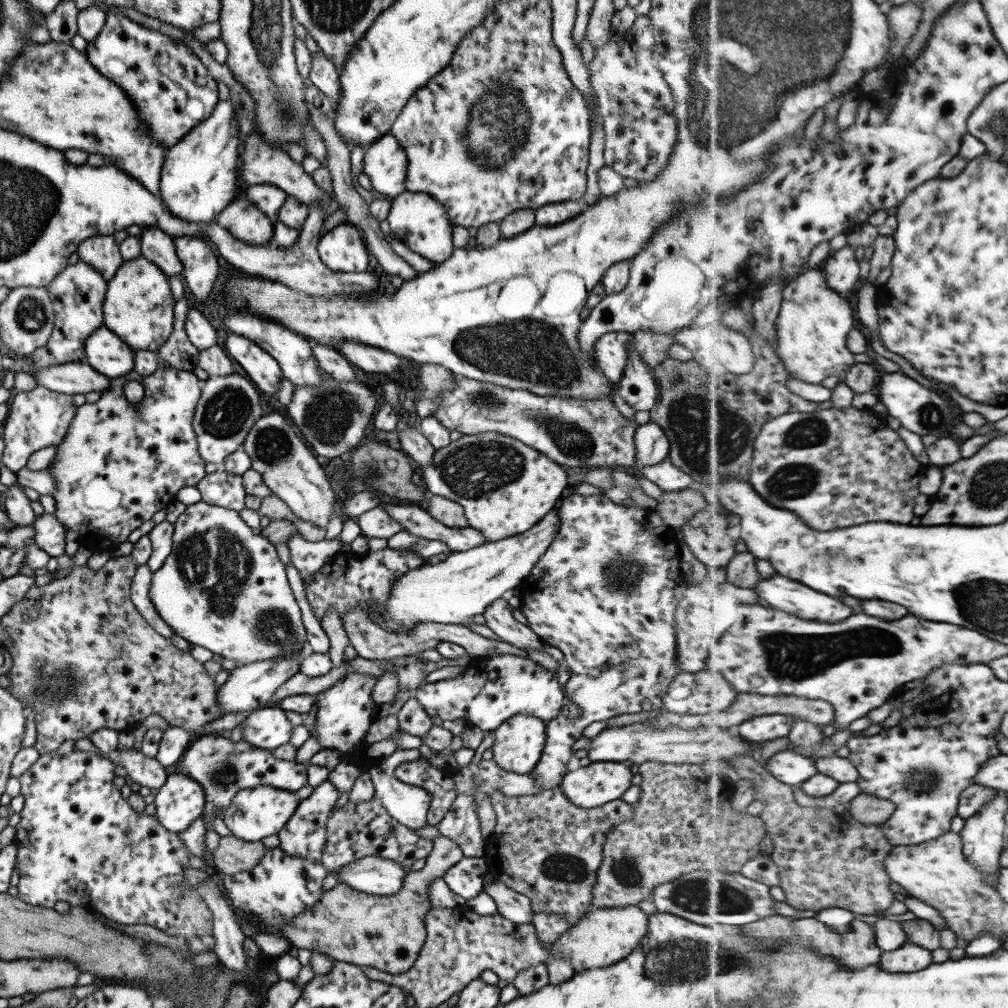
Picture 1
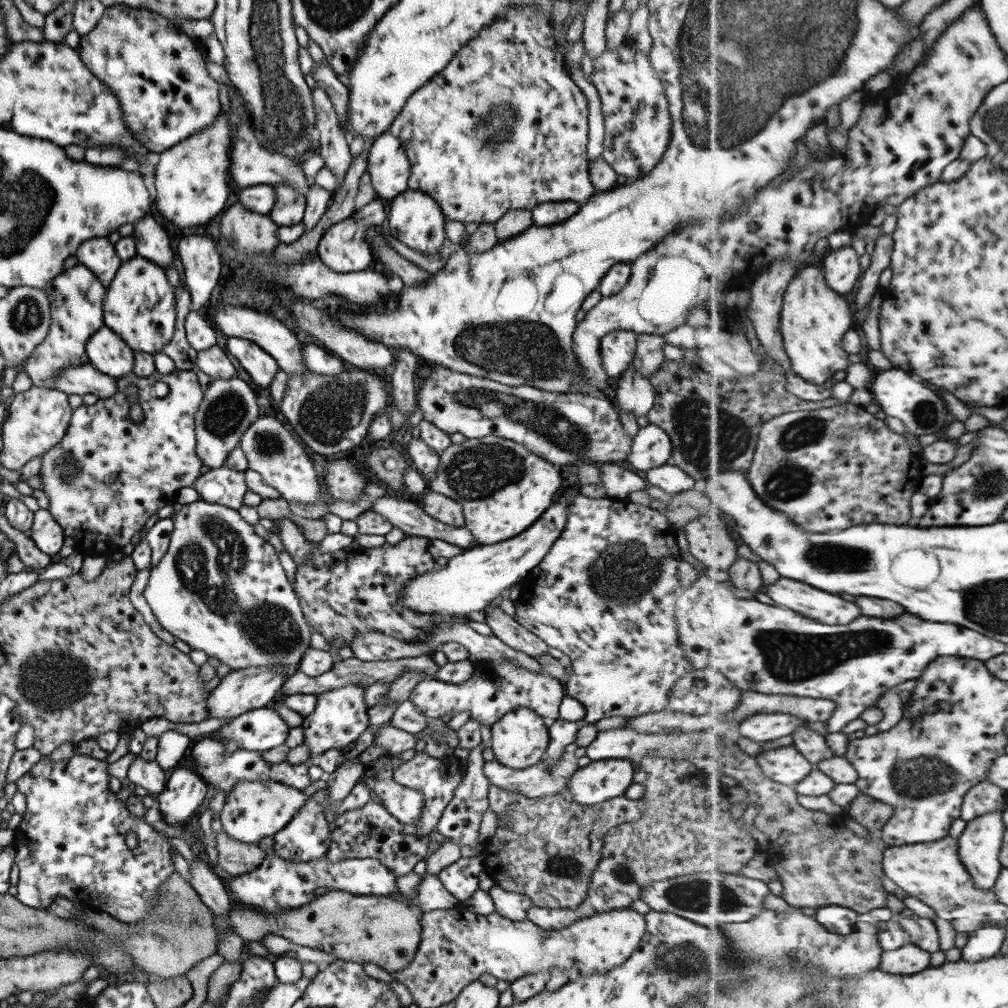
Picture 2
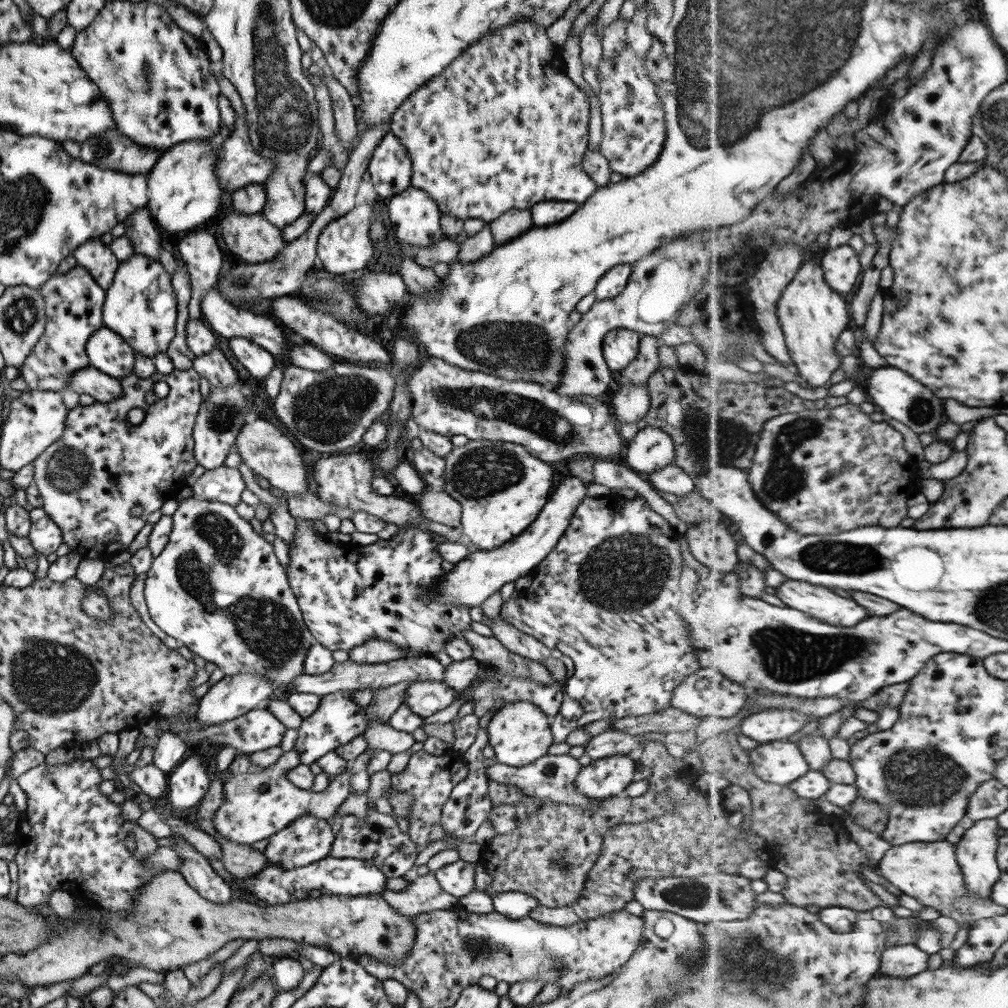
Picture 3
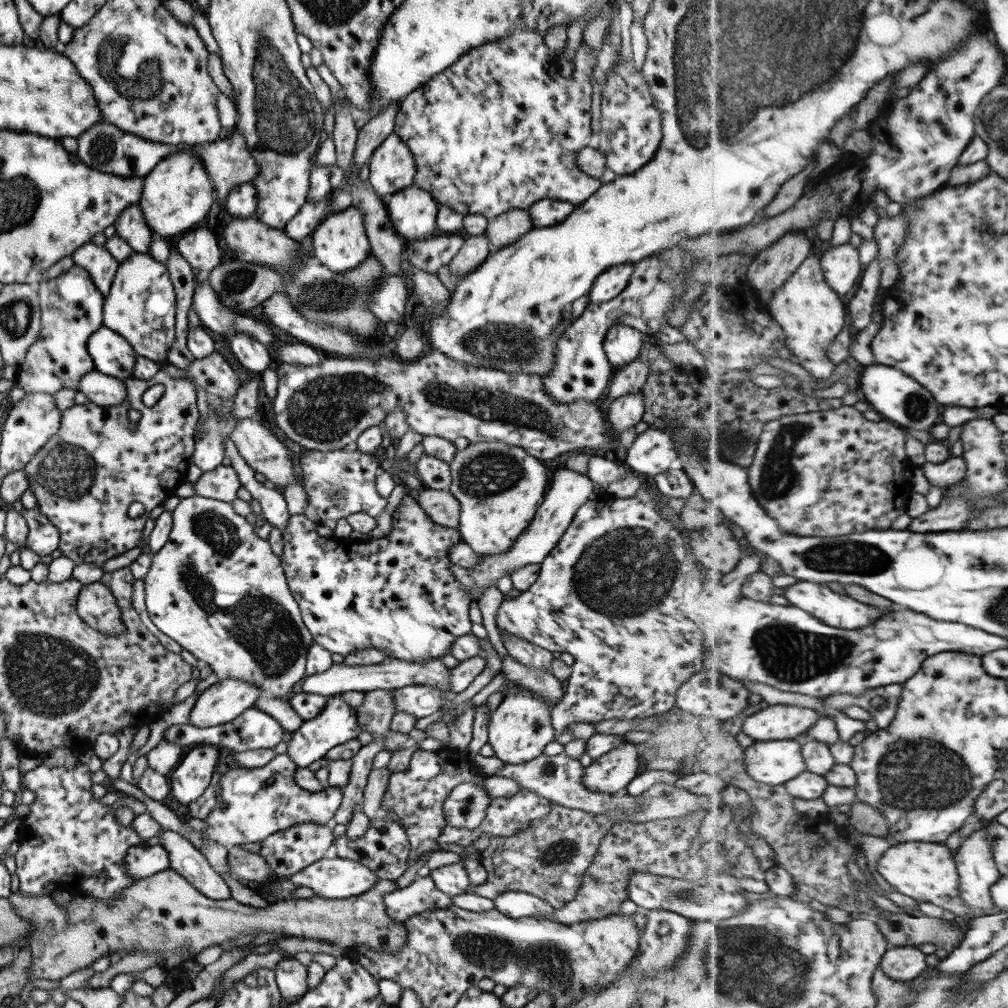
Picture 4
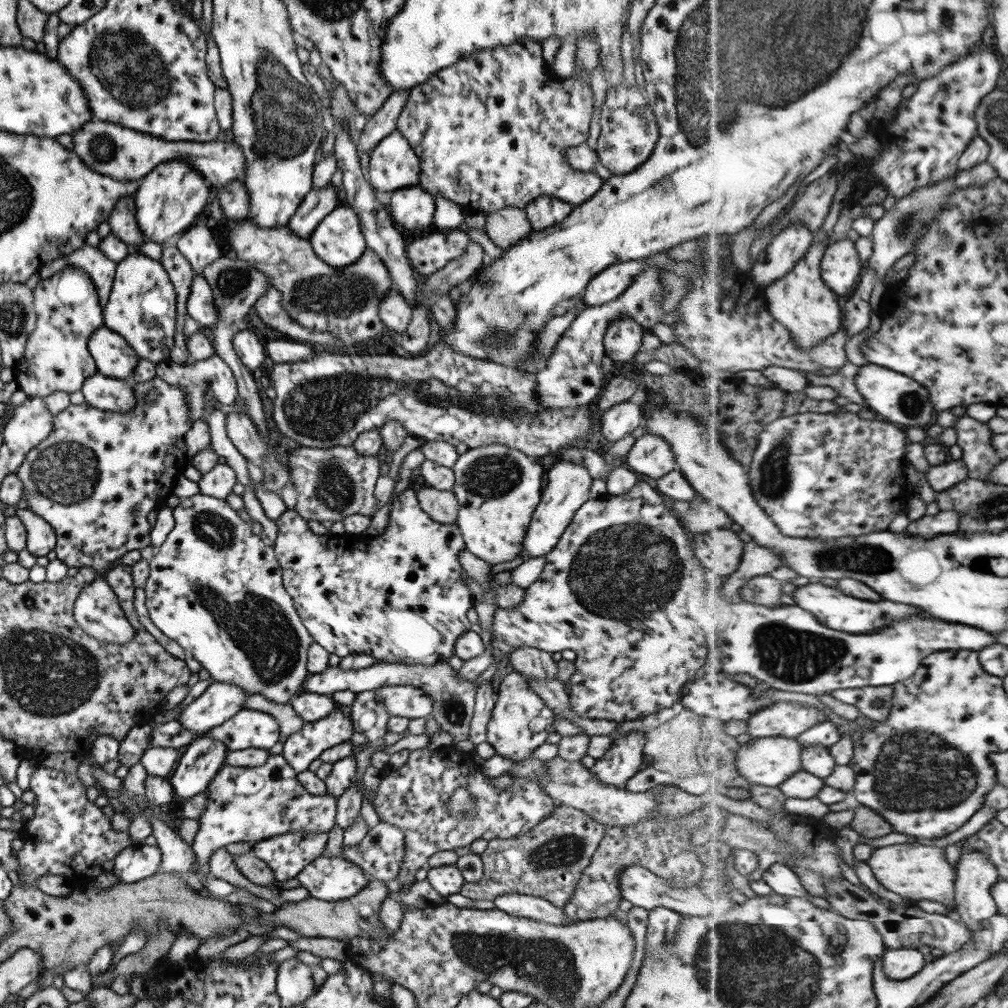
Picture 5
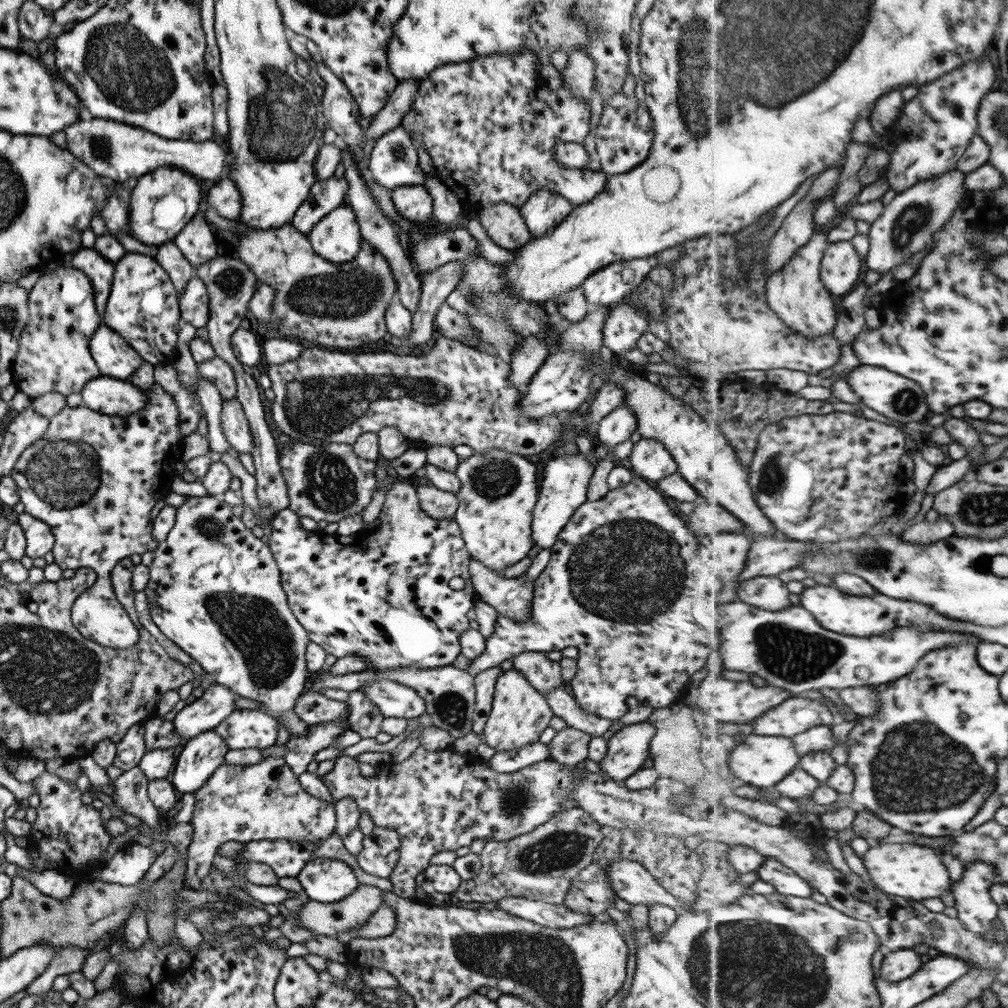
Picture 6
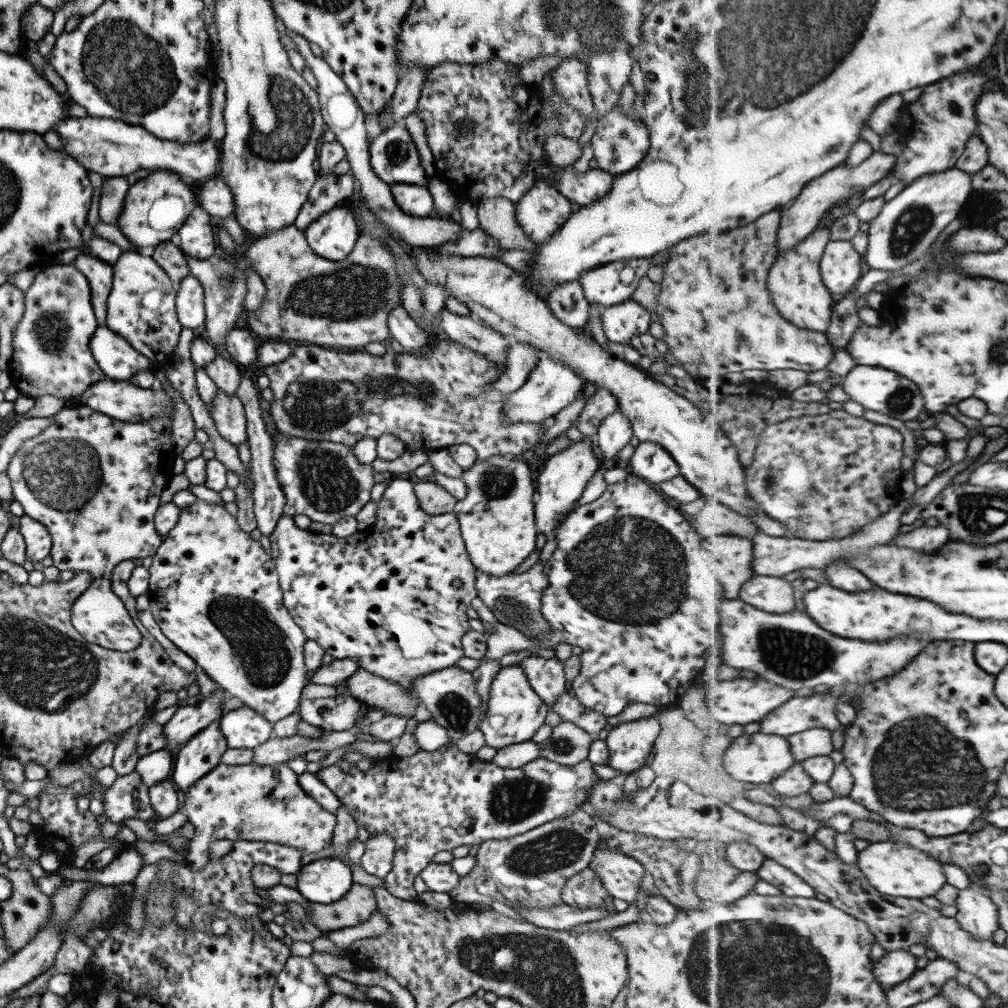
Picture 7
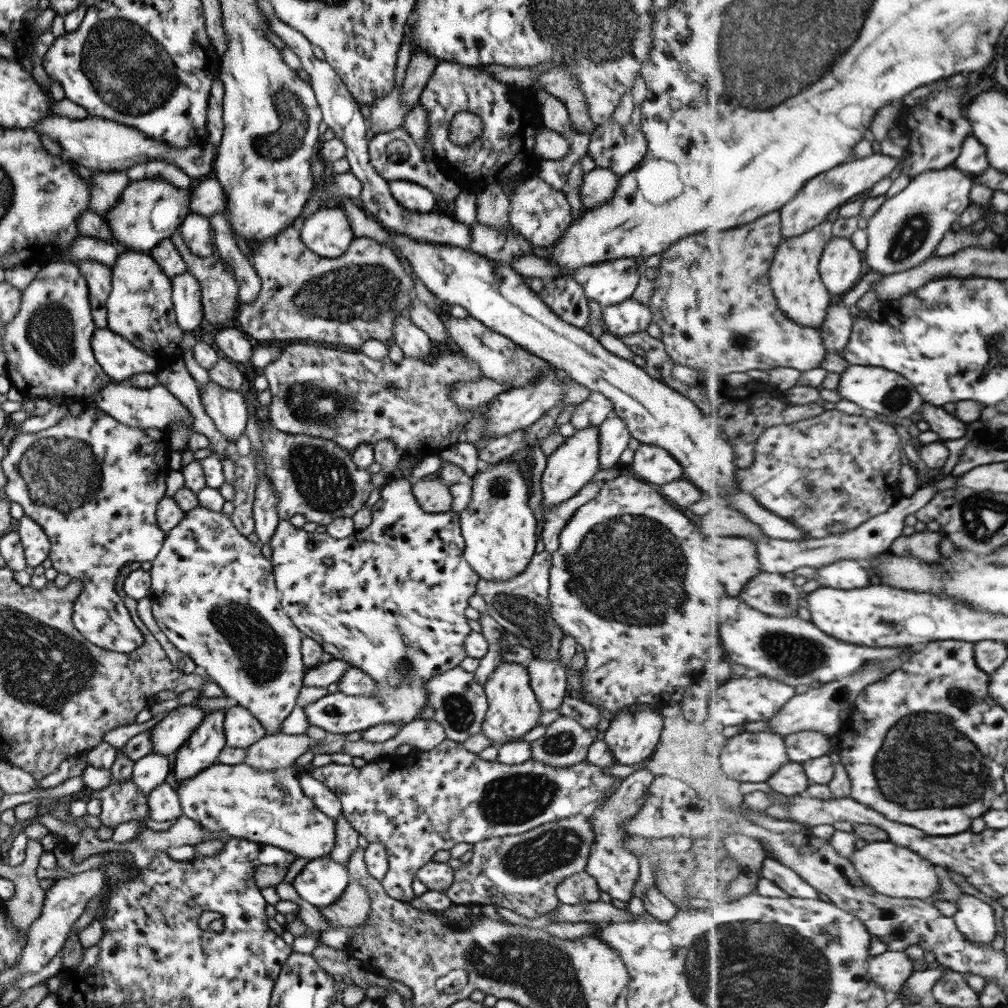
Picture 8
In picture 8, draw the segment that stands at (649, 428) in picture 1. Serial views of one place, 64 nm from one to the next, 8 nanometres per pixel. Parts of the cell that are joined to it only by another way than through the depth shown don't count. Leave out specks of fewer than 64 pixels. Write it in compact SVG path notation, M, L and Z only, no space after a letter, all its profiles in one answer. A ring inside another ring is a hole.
M640 443L630 465L637 478L656 488L685 478L681 465L666 450L650 444Z

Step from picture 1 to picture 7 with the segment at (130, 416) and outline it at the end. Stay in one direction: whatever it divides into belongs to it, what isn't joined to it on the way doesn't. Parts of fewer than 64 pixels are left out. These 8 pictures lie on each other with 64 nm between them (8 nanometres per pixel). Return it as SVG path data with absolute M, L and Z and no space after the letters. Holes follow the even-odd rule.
M78 404L64 406L52 420L37 436L24 440L7 463L4 473L9 477L13 500L22 506L24 516L47 529L52 543L49 556L57 570L91 575L89 588L73 601L70 612L73 628L87 642L100 648L131 651L139 645L139 631L121 599L111 591L110 577L112 570L123 560L153 557L162 542L162 537L155 532L153 520L160 505L159 494L174 475L171 464L178 455L173 450L170 436L171 415L131 423L109 418Z

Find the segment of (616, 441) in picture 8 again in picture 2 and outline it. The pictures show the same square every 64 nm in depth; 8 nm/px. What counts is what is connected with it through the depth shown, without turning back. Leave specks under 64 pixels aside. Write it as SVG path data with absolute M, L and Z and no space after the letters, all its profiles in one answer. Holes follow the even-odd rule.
M624 370L619 377L614 399L611 402L617 411L624 410L633 416L643 416L652 407L654 392L647 376L641 376L638 372Z

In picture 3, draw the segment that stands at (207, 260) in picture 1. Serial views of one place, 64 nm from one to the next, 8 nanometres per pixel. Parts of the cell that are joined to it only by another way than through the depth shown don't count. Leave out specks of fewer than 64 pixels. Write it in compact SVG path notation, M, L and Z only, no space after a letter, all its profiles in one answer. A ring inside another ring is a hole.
M207 227L194 233L183 233L171 241L171 247L187 267L191 283L188 319L200 320L200 298L213 288L221 268L222 253L212 231Z

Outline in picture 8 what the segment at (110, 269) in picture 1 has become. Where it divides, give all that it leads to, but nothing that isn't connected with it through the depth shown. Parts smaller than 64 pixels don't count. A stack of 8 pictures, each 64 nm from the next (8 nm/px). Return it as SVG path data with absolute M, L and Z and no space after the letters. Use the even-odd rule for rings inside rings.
M93 260L77 262L76 266L86 280L95 328L106 328L105 301L110 291L110 267Z

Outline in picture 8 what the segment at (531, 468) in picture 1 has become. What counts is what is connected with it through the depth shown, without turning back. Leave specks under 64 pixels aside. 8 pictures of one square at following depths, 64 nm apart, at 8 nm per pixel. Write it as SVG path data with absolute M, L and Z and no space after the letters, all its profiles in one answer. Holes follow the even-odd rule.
M499 461L493 465L479 465L479 469L467 482L471 485L471 498L467 506L458 514L460 535L464 541L463 559L467 565L477 574L478 579L487 581L507 581L521 574L534 556L536 544L536 521L529 507L527 499L530 492L527 491L525 478L521 473L525 468L519 468L516 462L508 463Z

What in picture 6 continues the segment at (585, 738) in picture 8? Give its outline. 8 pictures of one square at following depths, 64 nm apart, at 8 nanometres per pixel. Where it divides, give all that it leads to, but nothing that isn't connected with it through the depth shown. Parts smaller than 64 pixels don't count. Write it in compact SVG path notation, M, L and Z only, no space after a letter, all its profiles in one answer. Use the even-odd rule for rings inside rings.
M567 726L557 731L546 744L548 758L559 764L581 763L586 759L591 737L576 728Z

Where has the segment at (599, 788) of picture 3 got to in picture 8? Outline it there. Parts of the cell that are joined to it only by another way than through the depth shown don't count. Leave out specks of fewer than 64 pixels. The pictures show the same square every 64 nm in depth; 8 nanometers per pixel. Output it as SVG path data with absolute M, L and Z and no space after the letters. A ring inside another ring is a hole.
M650 706L630 713L627 707L621 707L613 713L609 726L604 734L603 742L609 747L614 758L614 764L642 764L654 751L663 724L662 714L658 707Z

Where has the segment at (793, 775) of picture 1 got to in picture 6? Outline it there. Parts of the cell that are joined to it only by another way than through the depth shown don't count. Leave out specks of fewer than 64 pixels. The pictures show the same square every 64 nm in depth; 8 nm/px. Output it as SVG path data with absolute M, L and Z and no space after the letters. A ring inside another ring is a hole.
M755 733L738 736L739 746L732 750L729 759L732 773L744 784L759 788L775 787L788 774L800 766L801 756L792 738L786 736L761 736Z

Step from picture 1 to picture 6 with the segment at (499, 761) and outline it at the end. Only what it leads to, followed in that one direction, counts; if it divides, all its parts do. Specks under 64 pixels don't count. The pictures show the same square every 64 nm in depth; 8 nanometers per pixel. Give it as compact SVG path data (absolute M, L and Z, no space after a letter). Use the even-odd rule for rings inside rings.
M510 669L496 678L492 703L482 730L482 741L496 752L514 751L537 742L539 734L547 728L552 710L546 698L540 695L517 670Z

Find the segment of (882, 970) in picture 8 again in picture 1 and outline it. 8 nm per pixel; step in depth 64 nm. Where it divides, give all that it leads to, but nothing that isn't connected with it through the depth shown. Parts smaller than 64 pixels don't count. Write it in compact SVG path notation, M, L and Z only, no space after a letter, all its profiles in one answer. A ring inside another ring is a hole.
M909 941L897 950L884 952L880 960L887 972L919 972L932 964L931 950Z

